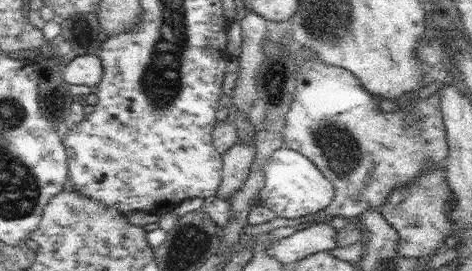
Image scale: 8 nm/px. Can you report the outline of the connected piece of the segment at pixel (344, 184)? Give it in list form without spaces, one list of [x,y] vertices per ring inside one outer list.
[[[317,56],[305,58],[304,62],[299,65],[299,77],[297,82],[295,82],[295,93],[289,112],[286,114],[286,125],[283,129],[283,133],[284,146],[301,152],[301,154],[304,154],[309,160],[312,160],[313,164],[315,164],[315,166],[317,166],[317,168],[333,183],[334,197],[331,204],[329,204],[327,208],[311,215],[326,214],[332,217],[345,217],[353,221],[364,212],[371,209],[379,209],[383,206],[394,188],[405,186],[408,182],[411,182],[414,178],[426,172],[426,170],[430,170],[432,166],[440,166],[441,164],[445,167],[444,163],[448,159],[448,140],[446,139],[446,128],[442,119],[440,104],[439,94],[435,93],[430,97],[429,101],[421,100],[417,97],[417,102],[412,106],[412,108],[414,108],[414,113],[410,113],[407,107],[401,107],[398,111],[386,113],[379,108],[379,97],[377,98],[377,96],[369,94],[369,92],[363,88],[363,84],[361,84],[361,82],[353,76],[353,73],[349,72],[346,68],[329,66]]]

